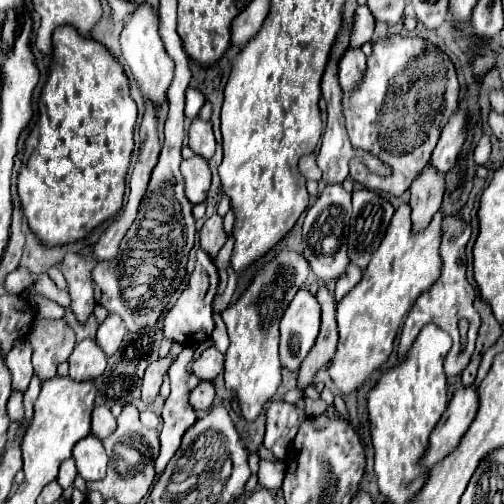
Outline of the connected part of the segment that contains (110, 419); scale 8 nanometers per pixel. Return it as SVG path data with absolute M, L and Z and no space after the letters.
M96 406L92 412L92 434L100 440L108 438L116 430L116 418L108 406Z

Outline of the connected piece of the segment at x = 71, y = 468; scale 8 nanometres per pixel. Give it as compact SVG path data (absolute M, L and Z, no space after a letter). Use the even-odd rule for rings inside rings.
M70 458L70 460L66 460L66 462L62 462L62 466L60 466L60 472L58 472L58 484L62 486L62 488L70 488L72 484L74 484L74 478L76 478L76 464L74 464L74 458Z

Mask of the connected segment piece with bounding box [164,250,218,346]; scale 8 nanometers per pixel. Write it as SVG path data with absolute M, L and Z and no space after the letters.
M198 250L196 268L188 280L188 286L184 288L184 292L180 294L180 298L176 300L176 304L170 308L170 312L164 318L164 336L182 346L200 344L206 338L210 338L210 334L214 330L212 300L216 296L216 288L218 288L218 270L216 270L212 258L208 254L204 254L202 250Z

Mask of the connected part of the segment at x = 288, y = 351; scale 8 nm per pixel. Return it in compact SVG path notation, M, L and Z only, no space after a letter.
M300 288L280 320L280 362L284 368L300 368L318 338L318 330L320 306L306 288Z

